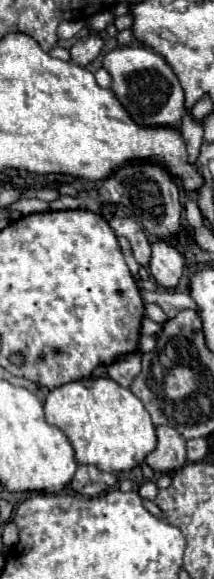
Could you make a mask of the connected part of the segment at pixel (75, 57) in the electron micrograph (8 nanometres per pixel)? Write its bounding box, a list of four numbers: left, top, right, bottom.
[70,35,102,65]

